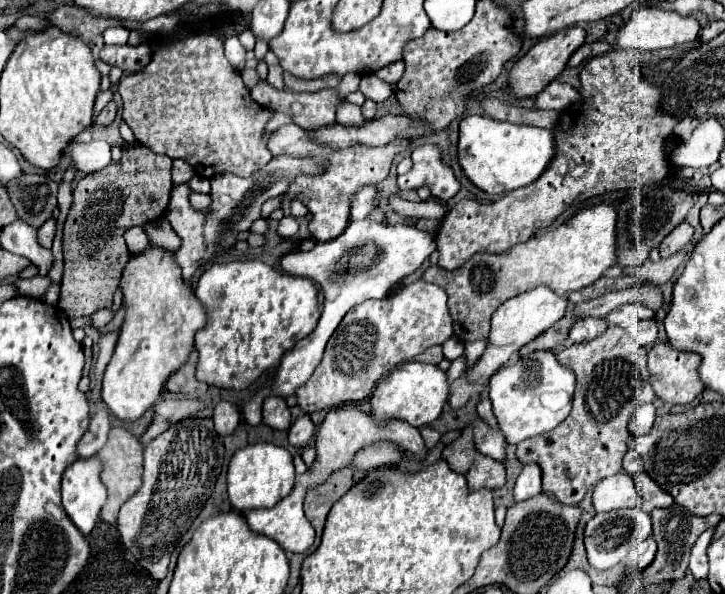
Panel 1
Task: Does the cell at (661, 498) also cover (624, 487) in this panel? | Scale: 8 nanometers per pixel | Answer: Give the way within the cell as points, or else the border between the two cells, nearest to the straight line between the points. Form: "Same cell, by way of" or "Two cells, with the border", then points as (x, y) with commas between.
Two cells, with the border (633, 477), (635, 485), (638, 487), (638, 492), (641, 493), (644, 507)

